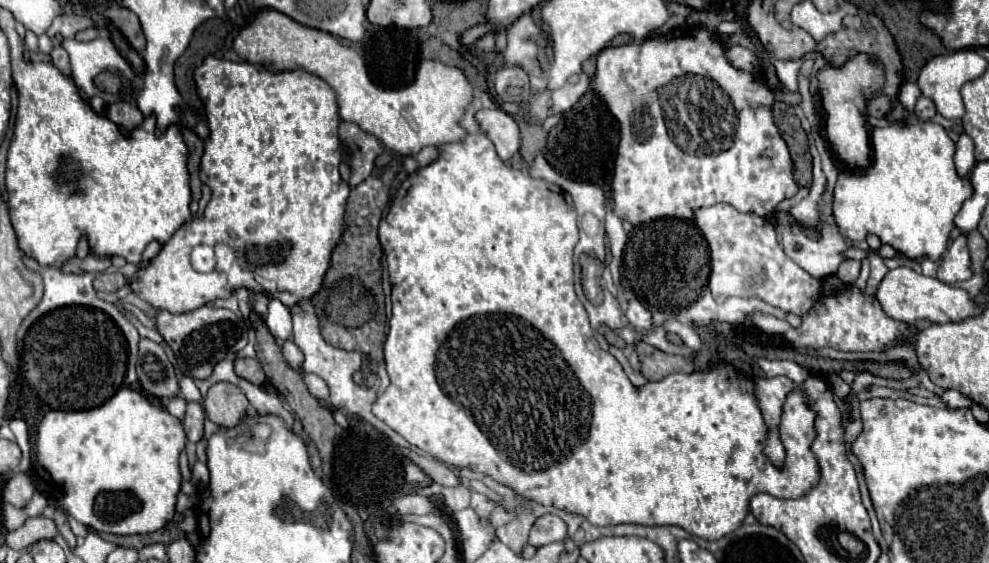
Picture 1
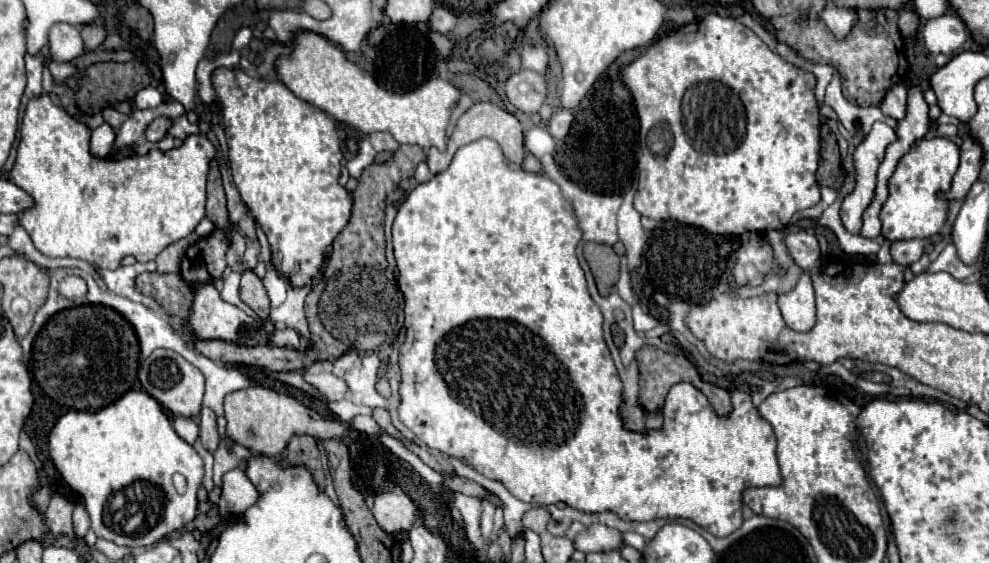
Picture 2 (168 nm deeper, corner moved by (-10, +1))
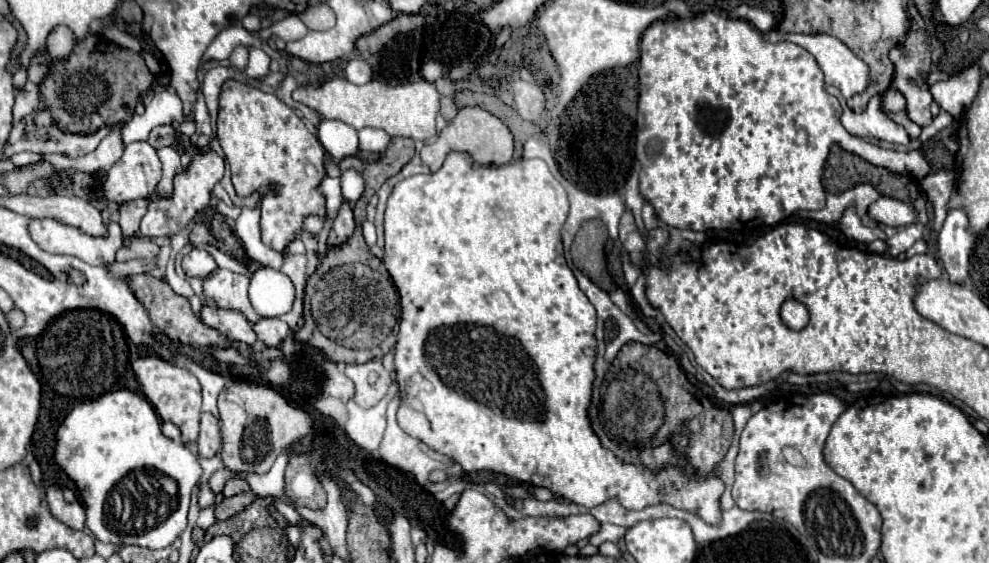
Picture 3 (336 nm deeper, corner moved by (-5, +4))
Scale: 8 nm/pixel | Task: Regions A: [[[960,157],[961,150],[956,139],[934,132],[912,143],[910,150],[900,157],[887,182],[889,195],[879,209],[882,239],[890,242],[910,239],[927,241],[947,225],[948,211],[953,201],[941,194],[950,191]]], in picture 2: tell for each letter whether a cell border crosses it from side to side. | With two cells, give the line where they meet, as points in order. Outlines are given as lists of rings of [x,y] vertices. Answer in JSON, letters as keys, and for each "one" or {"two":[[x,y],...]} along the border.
{"A":"one"}

